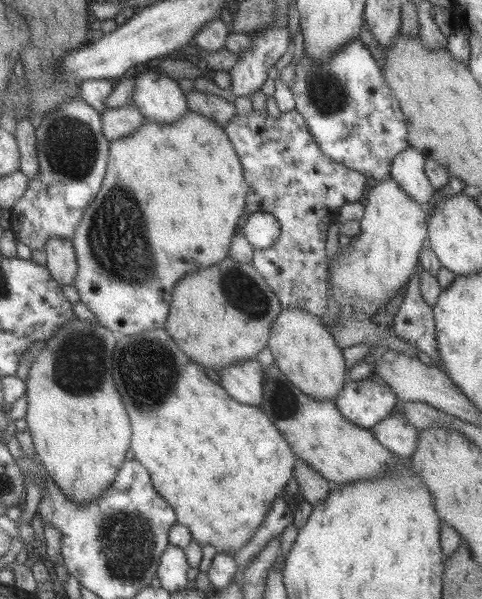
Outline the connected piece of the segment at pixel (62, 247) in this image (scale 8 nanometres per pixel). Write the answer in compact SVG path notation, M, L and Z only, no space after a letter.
M53 237L45 241L46 268L60 286L71 286L77 276L76 257L71 240Z

